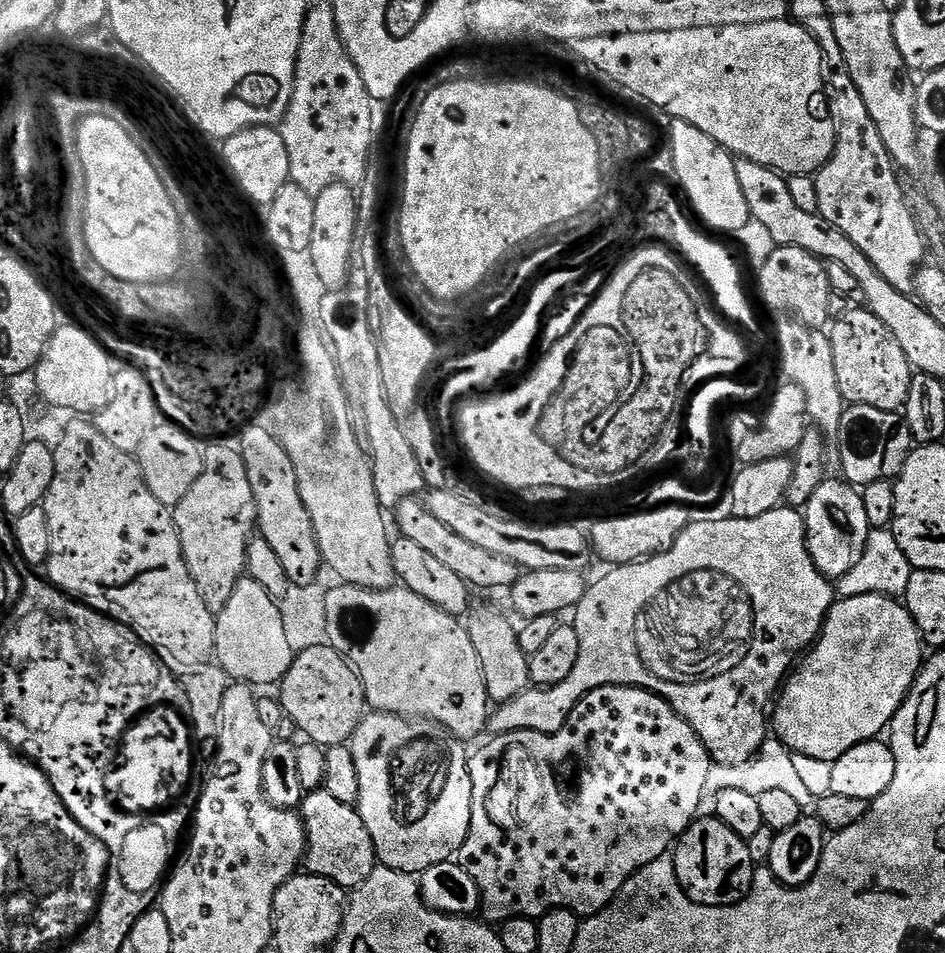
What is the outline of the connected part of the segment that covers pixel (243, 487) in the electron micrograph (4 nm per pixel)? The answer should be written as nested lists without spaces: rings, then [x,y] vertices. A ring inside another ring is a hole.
[[[212,442],[204,448],[202,474],[186,498],[176,504],[172,517],[190,578],[194,578],[194,586],[198,586],[209,610],[219,614],[226,602],[230,602],[238,582],[245,579],[248,543],[257,531],[254,490],[250,490],[246,462],[242,462],[239,447],[231,448],[228,442]]]

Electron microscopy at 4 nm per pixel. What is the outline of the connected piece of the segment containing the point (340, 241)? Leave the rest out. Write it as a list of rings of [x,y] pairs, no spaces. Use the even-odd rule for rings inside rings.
[[[335,184],[314,198],[314,235],[309,252],[322,284],[329,291],[345,287],[348,281],[350,261],[356,246],[356,223],[361,223],[361,220],[357,193],[349,185]]]

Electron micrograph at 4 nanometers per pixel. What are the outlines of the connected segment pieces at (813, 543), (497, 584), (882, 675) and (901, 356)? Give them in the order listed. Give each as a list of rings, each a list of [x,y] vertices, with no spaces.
[[[826,478],[802,510],[808,553],[822,575],[839,578],[859,563],[866,550],[868,519],[860,492],[843,479]]]
[[[412,497],[403,500],[401,504],[394,510],[396,516],[396,524],[394,520],[394,528],[396,528],[401,537],[410,542],[415,542],[421,550],[426,550],[426,554],[432,555],[437,562],[445,564],[449,570],[454,570],[454,574],[458,574],[458,578],[462,578],[473,589],[476,588],[504,588],[510,590],[516,584],[518,577],[522,575],[522,569],[519,564],[510,562],[510,558],[498,558],[498,554],[490,554],[487,550],[478,550],[478,546],[474,546],[471,542],[466,542],[466,538],[461,538],[458,534],[454,534],[454,530],[450,530],[450,526],[444,525],[439,518],[434,518],[434,514],[430,514],[427,503],[423,499]]]
[[[872,593],[837,599],[824,619],[816,643],[803,657],[804,665],[802,660],[787,677],[770,716],[771,731],[792,753],[829,762],[842,758],[846,750],[877,739],[880,731],[891,725],[894,714],[898,714],[908,692],[916,684],[925,659],[926,645],[922,634],[897,597]]]
[[[863,306],[849,307],[848,312],[830,324],[830,346],[834,350],[834,370],[838,373],[838,390],[842,390],[845,405],[874,406],[874,410],[899,413],[910,394],[914,375],[911,362],[898,346],[898,338],[878,322]]]

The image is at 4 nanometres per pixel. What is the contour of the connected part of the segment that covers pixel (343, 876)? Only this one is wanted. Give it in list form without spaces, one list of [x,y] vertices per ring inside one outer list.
[[[323,790],[305,795],[304,803],[298,809],[308,835],[308,851],[306,868],[313,876],[330,878],[345,890],[355,890],[374,874],[378,866],[374,842],[370,838],[370,830],[366,830],[366,822],[362,822],[359,811],[346,802],[338,802],[329,792]]]

